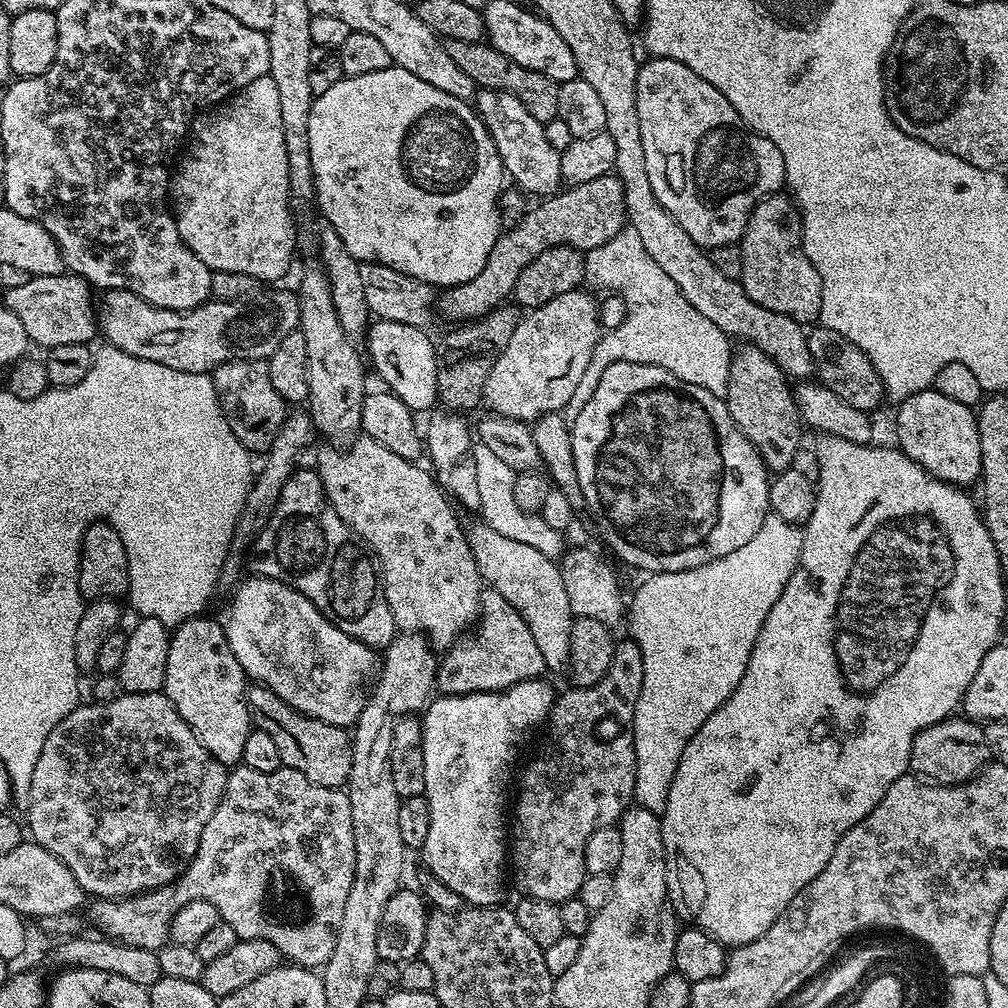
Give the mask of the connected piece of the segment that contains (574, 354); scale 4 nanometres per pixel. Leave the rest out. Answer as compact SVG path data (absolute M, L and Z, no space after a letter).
M584 291L567 292L521 315L514 334L510 334L510 342L506 342L488 370L482 404L485 409L488 407L489 413L525 422L534 422L547 412L563 413L566 402L570 402L582 379L582 374L586 374L586 366L590 364L596 343L602 338L596 300L591 296L591 291Z

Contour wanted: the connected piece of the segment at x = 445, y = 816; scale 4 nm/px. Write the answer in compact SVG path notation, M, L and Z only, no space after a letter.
M537 678L527 680L521 684L515 684L512 688L505 688L503 692L475 692L465 696L437 695L435 699L427 705L423 713L422 723L424 726L424 761L426 762L426 786L424 796L428 799L430 806L430 834L426 834L426 842L422 849L424 855L423 867L427 871L434 873L454 894L458 894L469 905L478 908L490 908L501 903L500 895L504 892L504 876L506 880L506 812L504 816L504 791L508 788L508 775L512 772L512 763L516 760L516 747L520 744L520 739L527 734L531 728L536 728L545 723L548 712L552 708L554 691L547 684L547 679Z

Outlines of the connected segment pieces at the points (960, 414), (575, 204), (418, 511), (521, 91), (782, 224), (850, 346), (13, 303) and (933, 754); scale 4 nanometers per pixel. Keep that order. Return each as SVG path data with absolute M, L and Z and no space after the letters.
M929 390L919 392L910 398L899 401L896 412L896 440L899 451L906 453L914 463L920 464L936 480L945 480L948 484L969 486L981 479L982 446L978 438L976 425L977 413L973 409L962 406L962 402L954 402L954 398L946 398L946 394Z
M614 174L594 178L590 182L582 182L565 187L563 190L550 195L539 201L537 208L529 207L525 216L518 226L508 231L501 231L500 236L494 242L490 254L486 258L486 266L470 282L456 284L453 288L447 289L443 293L444 304L448 307L450 315L456 319L456 322L471 322L480 319L481 316L491 312L492 309L500 307L515 293L518 274L538 258L546 250L554 246L570 246L581 250L591 250L610 242L619 232L623 232L626 227L628 215L626 214L626 194L622 190L622 182Z
M360 434L347 446L324 447L328 448L317 454L314 471L320 475L326 498L338 518L348 524L376 557L382 573L384 597L397 629L401 633L423 634L433 649L451 648L461 639L460 631L477 619L482 595L480 571L468 545L465 525L460 525L456 517L457 509L427 467L419 468L419 463L393 454L382 442L374 442L374 438Z
M444 40L444 49L450 58L454 58L454 66L462 70L481 89L492 89L495 92L508 92L526 106L526 110L542 125L558 117L558 90L556 81L546 78L546 74L538 74L538 70L526 70L526 66L518 66L506 54L499 52L487 42L467 44L461 40Z
M777 194L759 200L746 222L746 230L738 243L742 254L742 283L750 299L758 302L758 306L766 306L766 310L786 314L797 320L799 324L811 325L820 314L822 281L818 270L814 270L814 266L804 249L804 237L800 227L800 210L791 195Z
M823 326L813 327L808 332L808 345L815 379L823 387L838 394L842 402L854 406L854 410L862 410L869 414L875 413L875 408L879 406L880 400L885 399L885 395L884 383L878 370L874 370L872 359L861 348L854 346L854 342L842 338L838 330L830 330Z
M61 274L58 276L33 276L26 282L22 282L22 286L14 286L13 288L7 289L3 293L2 303L7 306L14 314L18 316L18 322L22 322L22 326L26 326L26 334L28 335L29 341L33 345L41 344L44 350L53 348L54 346L66 346L67 344L88 344L92 342L95 336L98 336L98 312L94 307L94 300L92 304L92 292L93 289L90 287L88 281L83 280L80 276L73 276L71 274Z
M953 714L946 720L923 728L914 738L910 768L925 781L934 784L965 784L989 760L990 749L984 737L984 728L963 715Z

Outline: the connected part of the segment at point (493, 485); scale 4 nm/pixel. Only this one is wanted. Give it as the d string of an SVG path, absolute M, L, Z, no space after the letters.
M476 442L472 445L472 461L474 470L478 474L478 502L480 503L478 512L482 514L483 523L490 525L498 534L503 534L506 538L514 538L514 542L523 542L525 546L534 546L534 550L539 550L541 554L556 558L565 551L565 537L551 526L546 526L546 522L539 514L522 510L518 506L518 501L514 499L514 482L516 472L505 462L497 457L490 450L490 447Z

